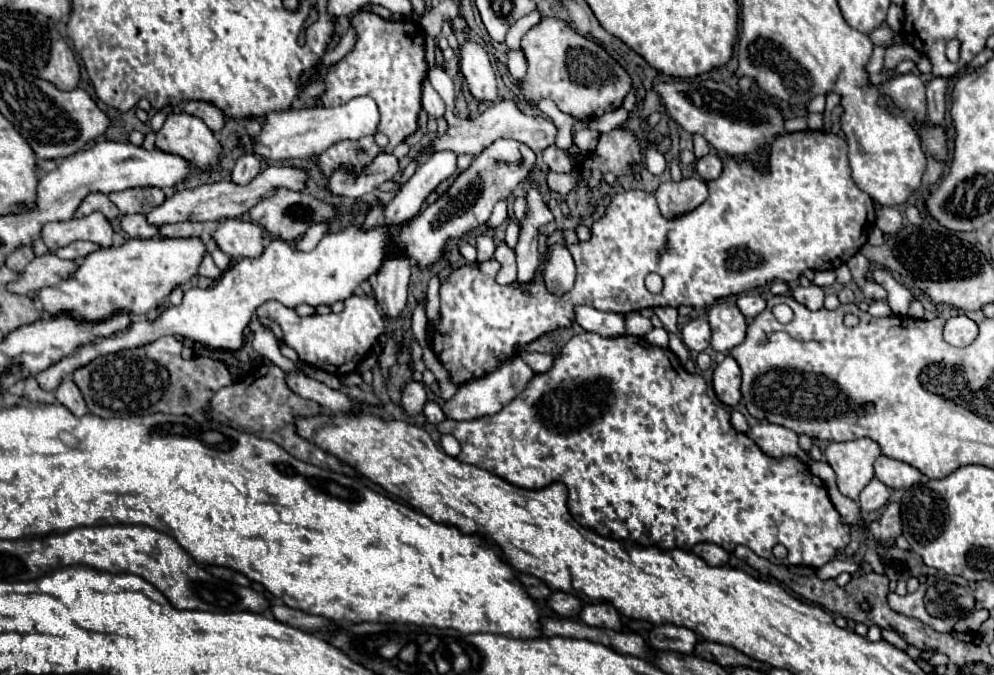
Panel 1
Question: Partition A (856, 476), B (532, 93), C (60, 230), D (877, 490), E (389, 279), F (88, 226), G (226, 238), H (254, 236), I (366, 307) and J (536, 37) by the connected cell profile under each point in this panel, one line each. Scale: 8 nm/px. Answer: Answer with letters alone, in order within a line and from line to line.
A
B J
C F
D
E
G H
I

